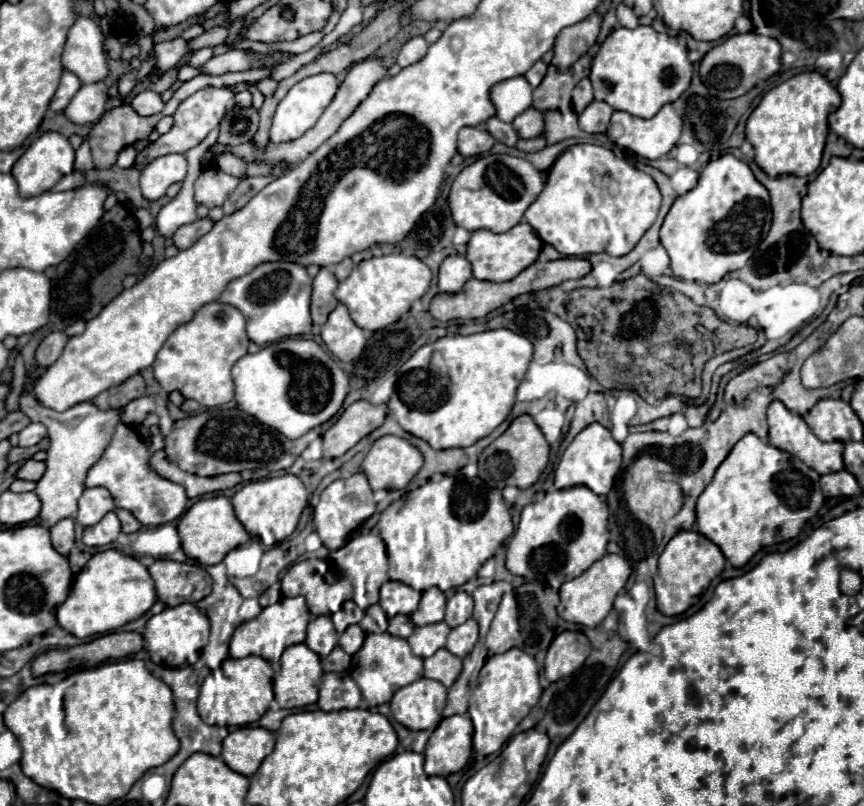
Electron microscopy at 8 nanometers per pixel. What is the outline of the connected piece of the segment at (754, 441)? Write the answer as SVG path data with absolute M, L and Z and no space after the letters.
M746 434L718 466L714 480L697 499L696 526L700 534L718 544L732 566L742 568L760 548L798 536L806 520L822 504L824 496L814 472L808 472L792 454L762 442L754 434Z

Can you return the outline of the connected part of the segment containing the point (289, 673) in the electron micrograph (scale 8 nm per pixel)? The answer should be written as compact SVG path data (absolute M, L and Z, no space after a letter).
M306 644L286 648L280 661L280 670L273 681L274 696L282 709L299 709L318 700L318 686L322 680L320 656L310 652Z

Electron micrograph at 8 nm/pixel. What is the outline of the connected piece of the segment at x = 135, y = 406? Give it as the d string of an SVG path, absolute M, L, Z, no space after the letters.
M142 396L138 400L132 400L130 404L124 406L120 420L126 426L136 428L136 426L140 426L144 422L144 418L148 416L148 412L156 412L160 416L160 428L168 434L170 428L172 428L172 422L170 422L170 416L168 416L168 410L166 410L164 402L158 396Z

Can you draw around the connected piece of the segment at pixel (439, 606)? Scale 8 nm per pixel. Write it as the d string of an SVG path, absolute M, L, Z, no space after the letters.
M430 588L422 594L418 610L410 616L416 626L428 626L444 620L446 610L446 596L438 588Z

